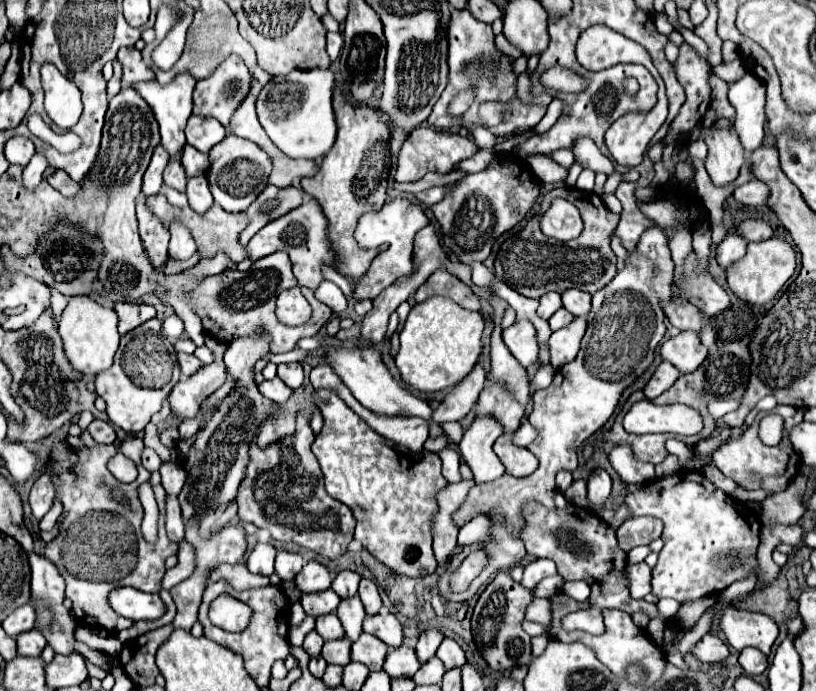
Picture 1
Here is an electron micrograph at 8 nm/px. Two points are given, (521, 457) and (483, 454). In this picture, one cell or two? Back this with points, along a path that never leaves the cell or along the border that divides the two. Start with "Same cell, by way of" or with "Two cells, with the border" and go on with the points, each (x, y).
Two cells, with the border (503, 433), (495, 441), (493, 449), (500, 462), (504, 465), (505, 473)

